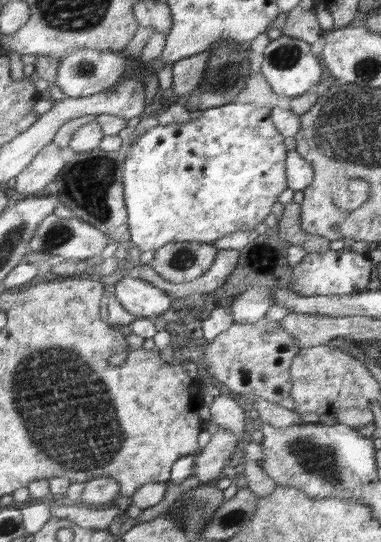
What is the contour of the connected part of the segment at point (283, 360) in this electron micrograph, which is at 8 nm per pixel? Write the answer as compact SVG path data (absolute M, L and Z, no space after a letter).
M266 317L256 323L234 322L212 342L204 344L208 375L234 393L264 397L266 401L278 404L291 397L294 387L290 369L300 349L293 340L292 335L280 327L280 322L268 321Z

